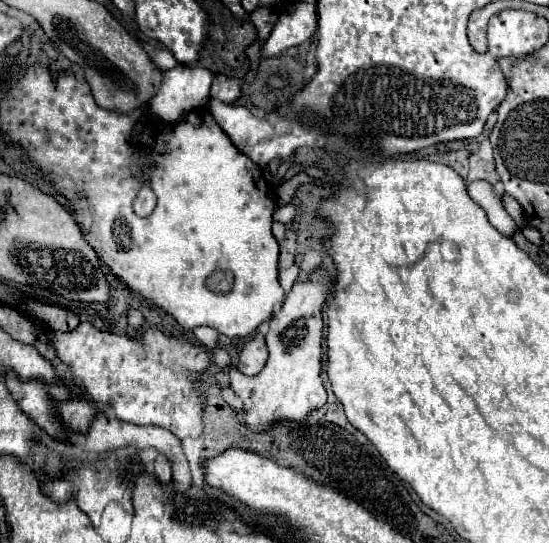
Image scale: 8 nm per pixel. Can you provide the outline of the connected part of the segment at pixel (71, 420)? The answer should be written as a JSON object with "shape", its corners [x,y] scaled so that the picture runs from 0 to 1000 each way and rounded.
{"shape":[[[129,731],[126,738],[107,742],[111,775],[137,794],[158,794],[162,775],[173,768],[177,757],[180,757],[180,746],[173,738],[166,738],[162,731],[151,731],[151,735]]]}

